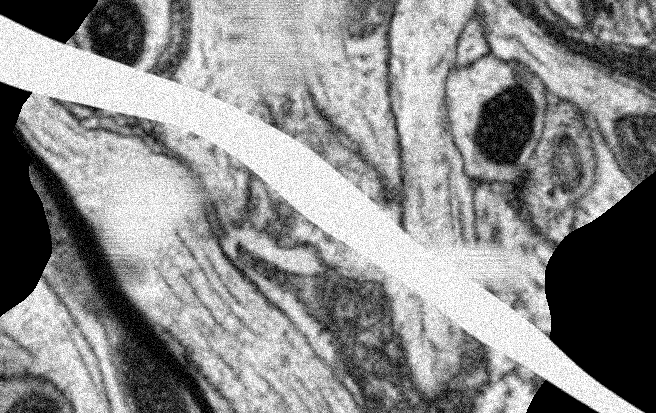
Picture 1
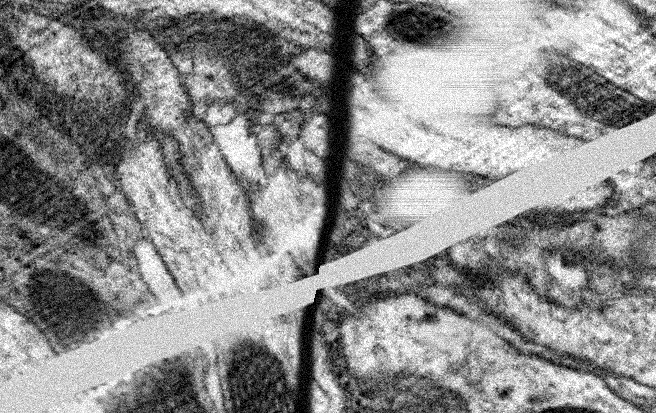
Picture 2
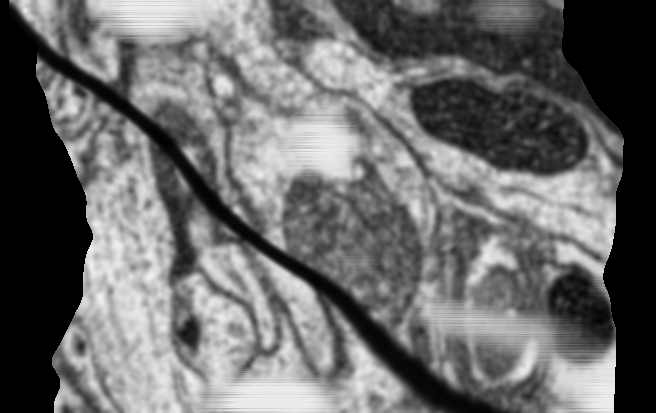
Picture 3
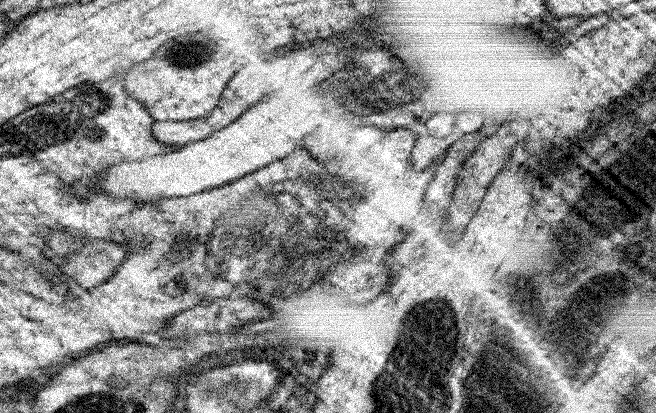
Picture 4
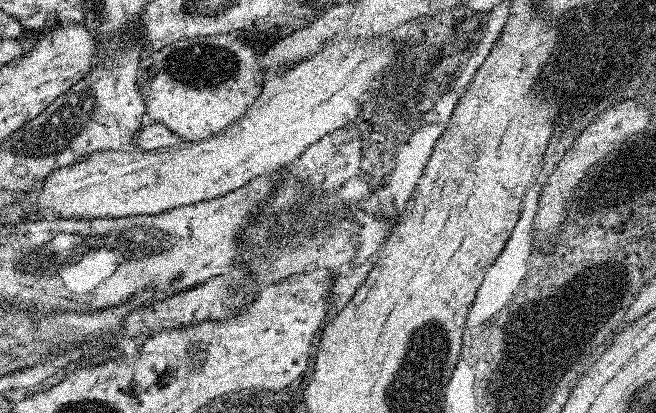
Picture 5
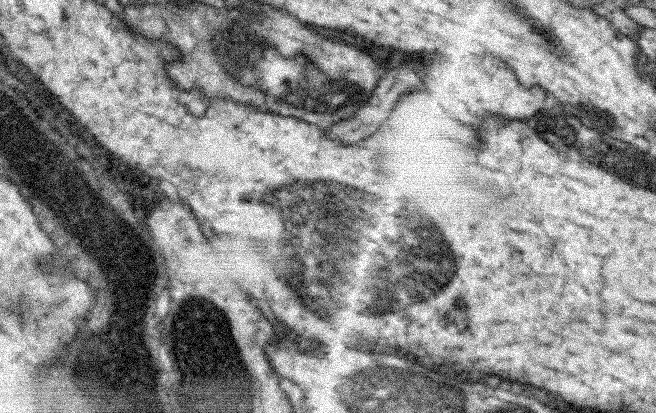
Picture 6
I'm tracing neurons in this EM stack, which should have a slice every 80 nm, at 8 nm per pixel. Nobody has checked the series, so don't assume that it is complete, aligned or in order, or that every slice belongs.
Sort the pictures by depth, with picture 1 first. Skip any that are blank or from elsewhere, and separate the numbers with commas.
1, 5, 2, 4, 3, 6

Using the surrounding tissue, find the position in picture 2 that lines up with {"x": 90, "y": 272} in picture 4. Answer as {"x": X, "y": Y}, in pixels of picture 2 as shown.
{"x": 561, "y": 278}

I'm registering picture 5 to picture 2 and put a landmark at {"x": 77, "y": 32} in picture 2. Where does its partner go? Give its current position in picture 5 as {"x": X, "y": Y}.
{"x": 574, "y": 37}

